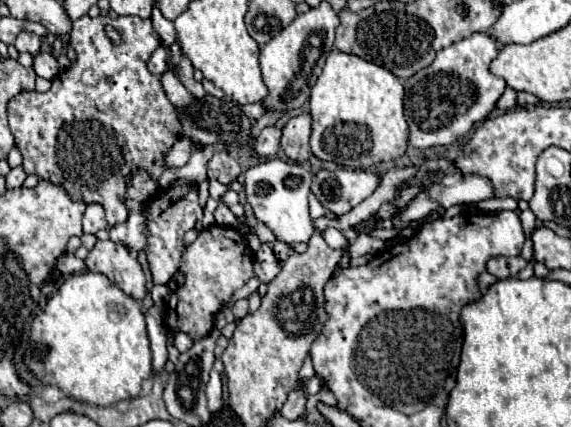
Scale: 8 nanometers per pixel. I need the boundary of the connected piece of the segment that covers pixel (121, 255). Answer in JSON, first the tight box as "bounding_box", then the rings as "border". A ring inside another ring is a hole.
{"bounding_box":[85,241,145,301],"border":[[[97,241],[89,251],[85,265],[93,273],[103,273],[113,281],[125,295],[141,301],[145,297],[145,275],[141,265],[129,251],[113,241]]]}

